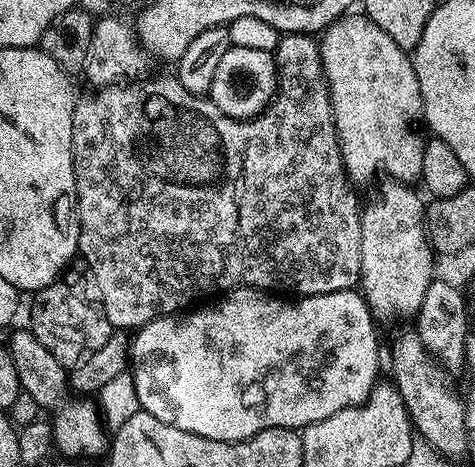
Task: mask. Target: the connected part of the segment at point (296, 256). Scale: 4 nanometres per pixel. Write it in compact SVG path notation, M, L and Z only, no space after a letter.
M290 32L279 37L274 55L278 91L272 103L251 120L235 120L222 114L210 98L190 94L190 90L186 90L186 86L182 86L182 82L172 74L156 76L153 80L137 78L131 82L100 86L93 91L96 92L93 96L81 95L77 99L72 127L72 161L76 179L76 215L80 226L78 256L88 263L87 275L90 280L92 275L91 283L94 288L96 283L100 291L99 303L113 329L135 330L159 316L179 313L195 305L199 296L208 296L211 292L224 294L234 288L258 288L301 297L346 292L359 285L362 270L362 200L356 197L357 189L344 169L340 139L328 97L328 80L322 70L320 45L311 35Z

